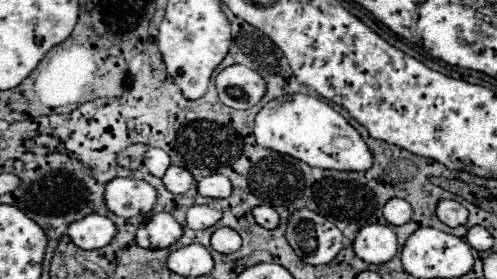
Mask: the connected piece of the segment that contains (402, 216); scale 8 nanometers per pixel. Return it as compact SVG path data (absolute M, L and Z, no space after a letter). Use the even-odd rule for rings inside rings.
M392 198L392 200L388 200L386 206L384 206L384 218L386 218L388 224L392 224L392 226L406 224L406 222L410 222L410 218L412 218L412 206L410 206L406 200Z

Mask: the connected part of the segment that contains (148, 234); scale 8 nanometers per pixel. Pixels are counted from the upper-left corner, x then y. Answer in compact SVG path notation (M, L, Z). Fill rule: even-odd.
M168 212L152 214L138 228L136 244L142 248L170 248L182 236L182 224Z

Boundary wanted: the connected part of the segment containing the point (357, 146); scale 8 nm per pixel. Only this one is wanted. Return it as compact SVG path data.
M292 94L270 100L258 114L254 124L256 142L264 148L272 148L280 154L304 160L308 166L322 170L370 170L372 152L368 152L366 142L348 120L336 112L328 102L306 96Z

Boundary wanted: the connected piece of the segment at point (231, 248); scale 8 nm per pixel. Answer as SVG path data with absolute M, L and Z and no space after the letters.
M218 228L212 234L210 242L212 242L212 248L216 252L220 252L220 254L232 254L232 252L236 252L242 246L242 238L232 228Z

